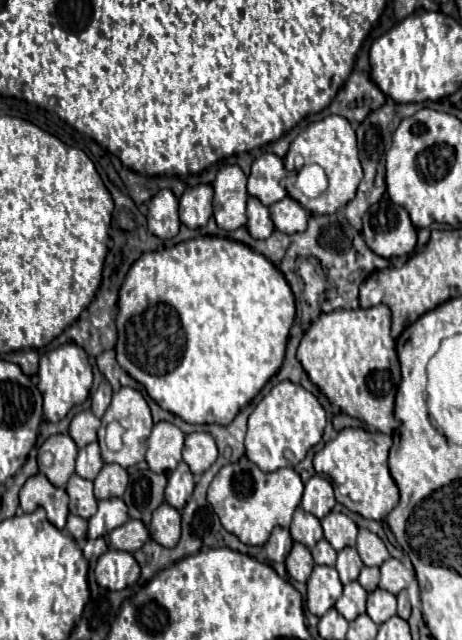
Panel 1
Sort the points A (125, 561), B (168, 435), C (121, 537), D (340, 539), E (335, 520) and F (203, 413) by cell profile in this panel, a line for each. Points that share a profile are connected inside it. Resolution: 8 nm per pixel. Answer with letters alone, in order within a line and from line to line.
A
B
C
D E
F

